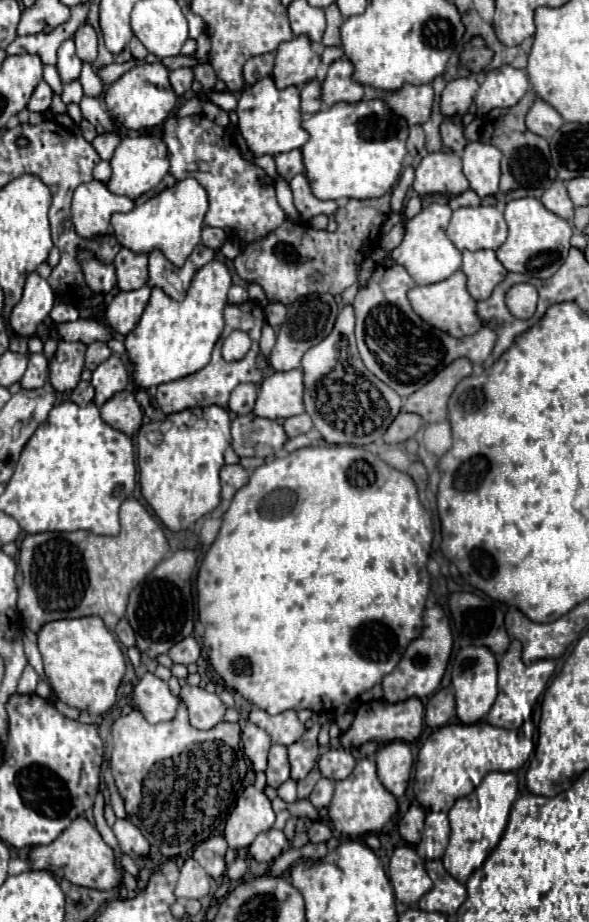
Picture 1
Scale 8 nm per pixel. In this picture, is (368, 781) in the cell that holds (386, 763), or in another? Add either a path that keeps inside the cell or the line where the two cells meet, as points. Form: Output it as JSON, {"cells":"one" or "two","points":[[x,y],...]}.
{"cells":"two","points":[[373,758],[377,764],[377,773],[379,776],[379,781],[381,781],[381,783],[387,788],[387,791],[390,791],[399,800]]}

